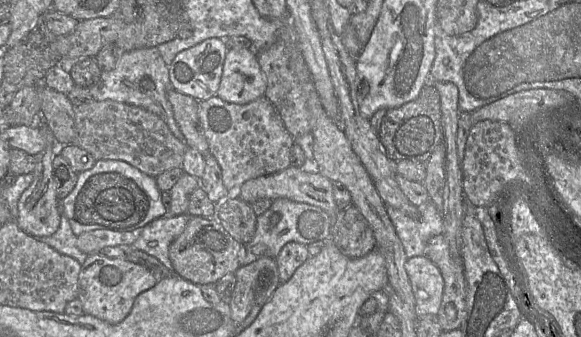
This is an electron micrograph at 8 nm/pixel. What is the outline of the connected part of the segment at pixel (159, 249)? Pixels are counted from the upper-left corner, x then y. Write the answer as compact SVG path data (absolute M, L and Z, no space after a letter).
M167 214L158 218L142 228L140 236L132 246L155 257L169 271L174 272L169 258L169 247L183 233L190 217L188 214L178 216Z

